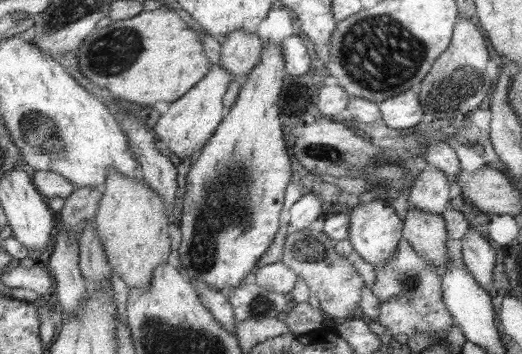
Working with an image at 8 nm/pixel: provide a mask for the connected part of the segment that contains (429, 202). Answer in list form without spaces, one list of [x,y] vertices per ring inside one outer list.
[[[428,163],[418,177],[415,177],[408,205],[410,208],[443,215],[448,202],[453,202],[450,200],[451,180],[447,172]]]

